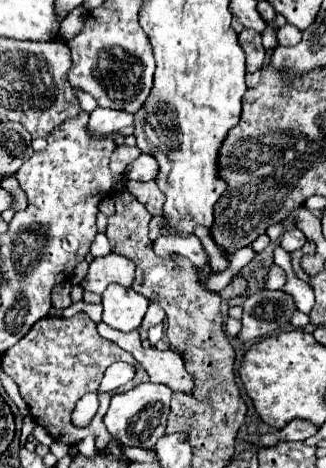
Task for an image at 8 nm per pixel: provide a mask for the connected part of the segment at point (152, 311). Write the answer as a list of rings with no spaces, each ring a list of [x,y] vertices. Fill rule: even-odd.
[[[150,301],[148,305],[148,311],[144,315],[144,321],[142,321],[142,329],[148,331],[152,325],[158,325],[164,321],[164,309],[156,303],[156,301]]]

